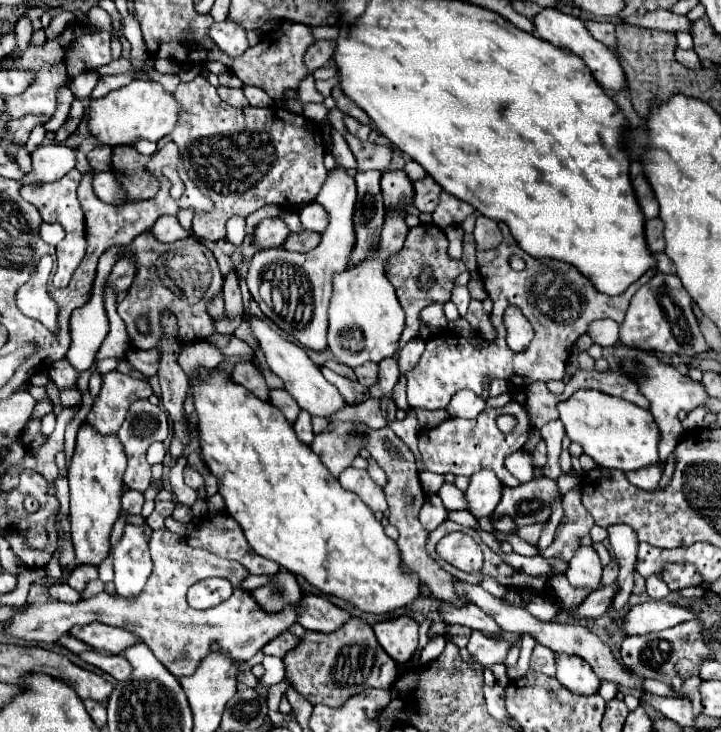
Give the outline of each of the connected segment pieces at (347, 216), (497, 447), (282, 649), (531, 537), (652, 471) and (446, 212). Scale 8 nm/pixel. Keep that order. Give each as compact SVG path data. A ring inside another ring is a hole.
M337 165L335 169L329 171L323 183L321 195L315 199L315 202L321 203L329 214L329 224L321 237L321 243L309 253L291 253L291 251L285 251L283 247L257 251L247 273L249 291L253 299L257 301L257 305L261 307L261 311L265 313L265 317L269 317L277 327L281 327L287 335L291 335L301 347L309 347L319 353L327 351L327 307L331 301L333 275L345 269L347 257L351 255L351 245L355 243L353 221L351 221L355 199L357 199L357 189L355 189L353 177L347 175L345 167ZM271 275L273 275L273 287L275 287L275 279L281 281L279 289L283 293L285 305L279 311L269 307L259 295L261 283L265 279L271 279Z
M515 401L507 403L505 407L485 407L479 417L475 419L447 419L441 425L427 431L427 441L419 441L419 451L425 463L425 469L439 475L465 475L471 477L481 469L493 469L499 480L508 487L517 487L520 482L507 469L505 457L521 450L527 441L530 430L530 419L527 409ZM499 415L513 415L517 419L517 427L511 433L503 433L497 427Z
M285 631L285 633L277 635L273 641L269 641L261 651L265 655L273 655L273 657L281 657L283 659L291 649L295 649L297 643L299 643L299 639L295 635L291 635L289 631Z
M539 523L527 525L527 527L521 527L521 529L519 529L519 537L525 539L527 543L531 543L531 545L537 545L539 535L541 535L541 531L543 531L545 526L546 523Z
M653 465L653 467L647 467L647 469L639 469L639 471L631 471L631 473L625 473L627 481L639 489L645 489L645 491L653 491L663 475L663 467L665 465Z
M441 191L441 201L433 213L433 223L441 229L449 225L459 225L467 215L471 215L475 209L469 203L459 201L457 197L449 195L447 191Z

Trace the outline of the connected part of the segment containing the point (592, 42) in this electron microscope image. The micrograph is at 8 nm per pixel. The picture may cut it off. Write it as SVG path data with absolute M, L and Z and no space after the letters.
M543 9L537 17L535 17L535 35L555 47L561 47L561 49L567 49L569 53L581 57L587 67L591 69L591 73L595 75L597 83L603 87L603 89L611 89L611 91L621 91L625 87L625 73L623 73L623 67L615 55L613 49L607 49L603 43L599 43L597 39L593 39L593 35L587 31L587 27L583 25L581 19L577 17L571 17L571 15L565 15L561 13L559 9Z

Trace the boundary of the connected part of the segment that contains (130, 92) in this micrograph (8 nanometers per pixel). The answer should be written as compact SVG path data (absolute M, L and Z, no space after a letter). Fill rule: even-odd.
M135 79L131 85L125 85L123 89L115 89L103 99L91 99L87 129L101 145L107 147L133 145L135 141L141 139L159 141L175 127L177 113L179 113L179 105L175 97L163 91L159 83Z

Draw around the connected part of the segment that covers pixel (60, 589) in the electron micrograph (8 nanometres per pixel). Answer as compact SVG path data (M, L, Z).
M53 585L53 587L49 589L49 593L51 593L53 599L63 601L63 603L77 603L77 601L81 601L79 593L77 593L75 589L71 589L69 585Z

